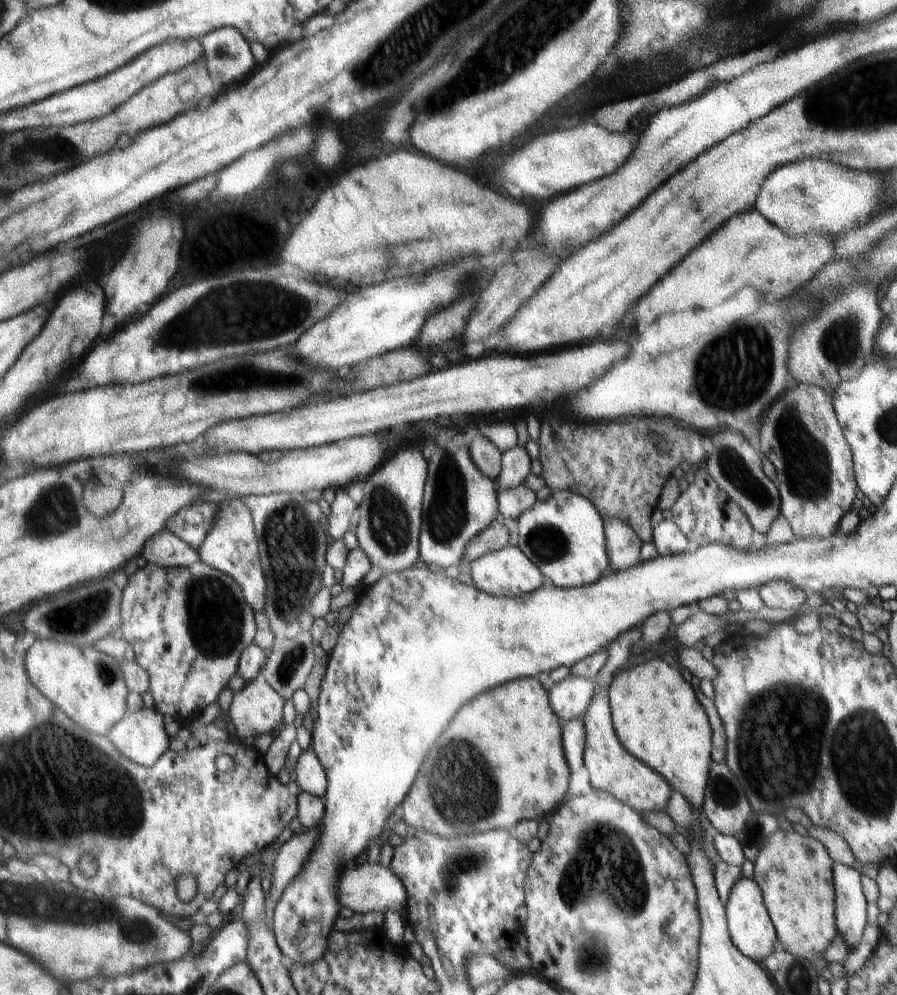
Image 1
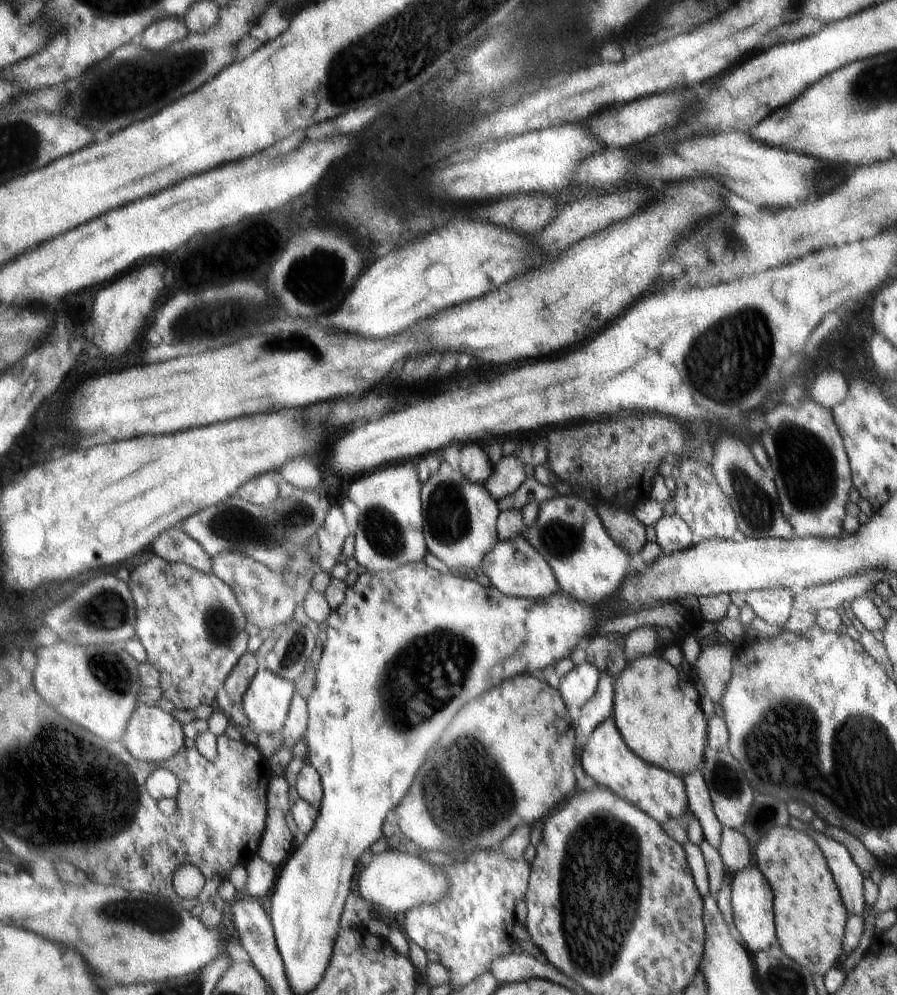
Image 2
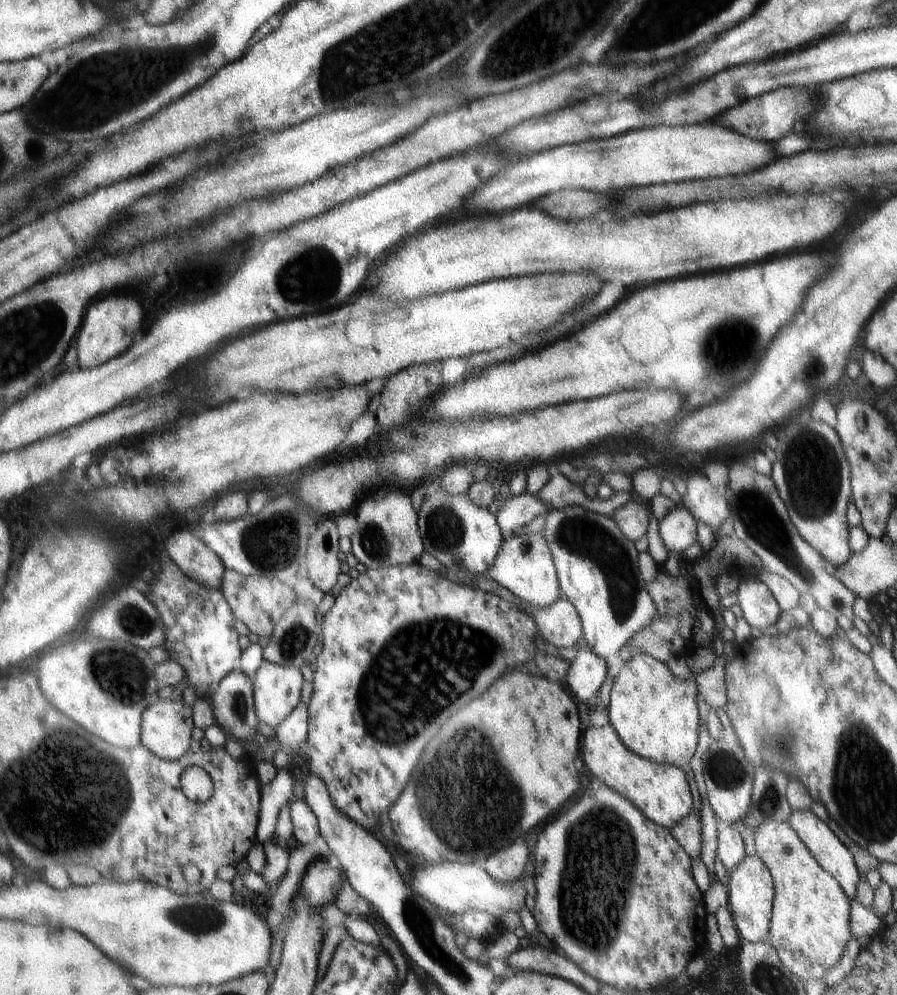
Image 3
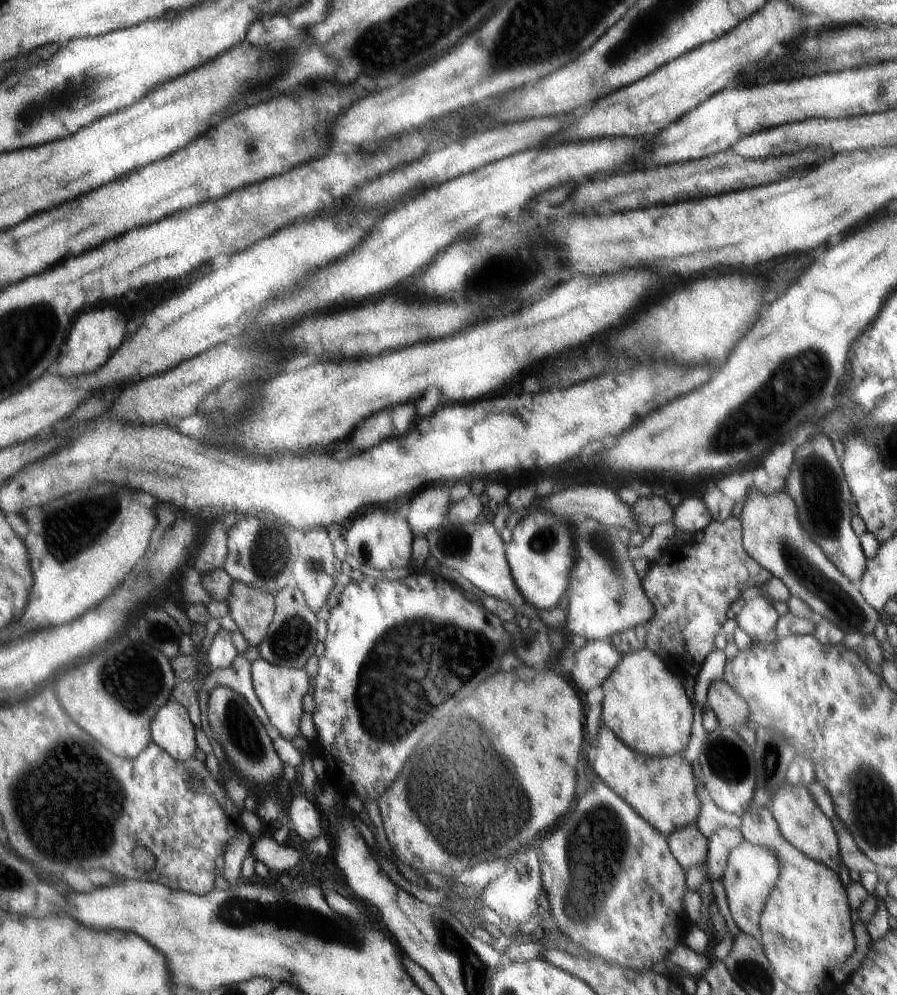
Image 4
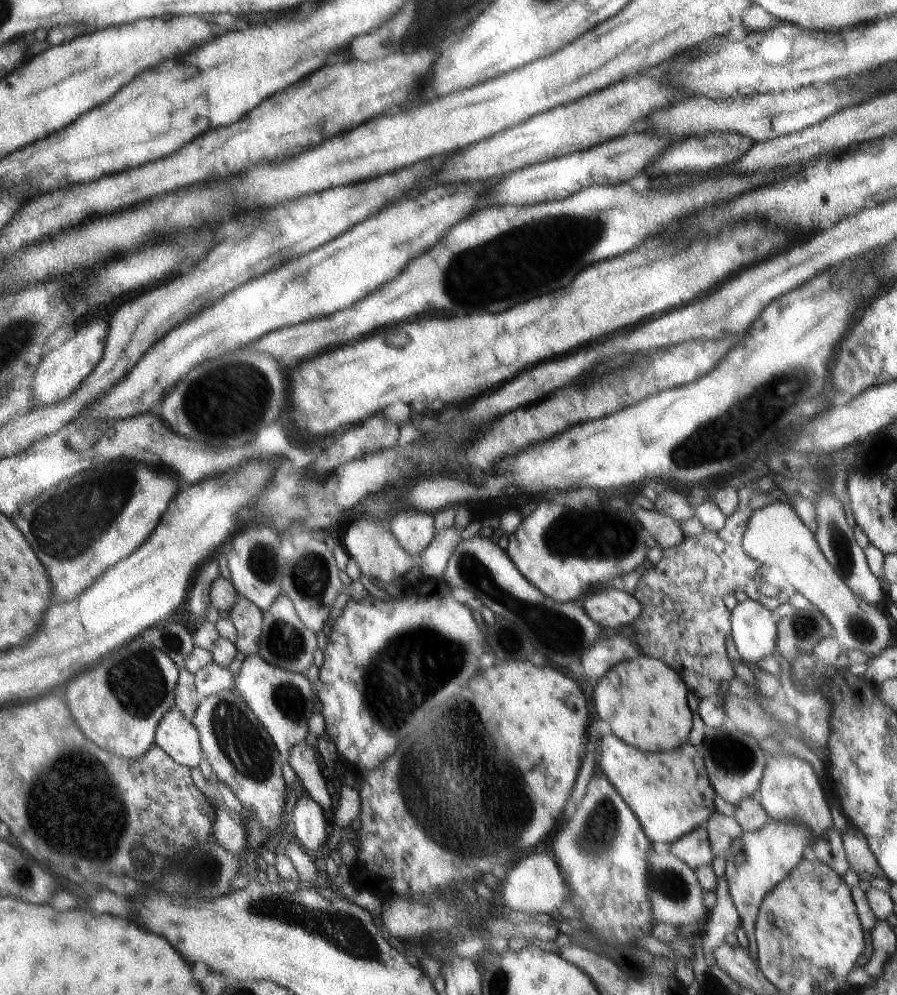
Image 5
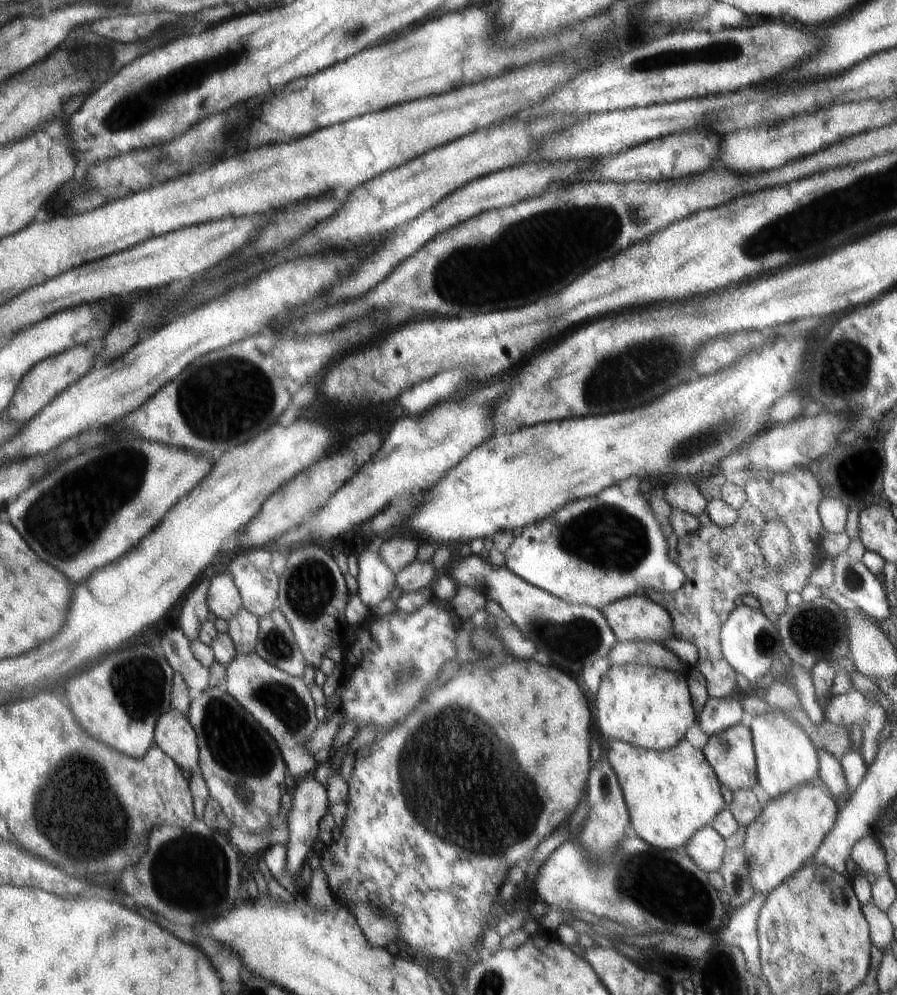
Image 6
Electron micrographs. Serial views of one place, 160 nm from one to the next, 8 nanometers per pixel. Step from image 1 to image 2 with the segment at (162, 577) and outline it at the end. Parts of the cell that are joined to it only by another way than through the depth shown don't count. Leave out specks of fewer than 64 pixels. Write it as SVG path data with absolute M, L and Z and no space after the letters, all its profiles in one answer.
M150 553L144 566L132 570L127 586L136 604L136 637L146 651L147 663L160 672L162 696L176 709L194 710L200 704L214 707L226 676L246 652L246 620L239 600L228 584L204 573Z

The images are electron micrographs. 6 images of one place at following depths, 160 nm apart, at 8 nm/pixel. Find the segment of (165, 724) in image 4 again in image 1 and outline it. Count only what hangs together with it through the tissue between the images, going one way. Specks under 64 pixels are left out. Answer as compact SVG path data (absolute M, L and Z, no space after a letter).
M144 706L135 713L126 713L105 736L134 764L152 766L169 749L170 740L162 724L162 715Z

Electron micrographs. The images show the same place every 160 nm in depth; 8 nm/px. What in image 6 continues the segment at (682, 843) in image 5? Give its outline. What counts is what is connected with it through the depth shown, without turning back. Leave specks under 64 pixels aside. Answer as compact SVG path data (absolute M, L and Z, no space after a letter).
M711 826L700 828L685 850L704 872L719 872L727 851L724 838Z

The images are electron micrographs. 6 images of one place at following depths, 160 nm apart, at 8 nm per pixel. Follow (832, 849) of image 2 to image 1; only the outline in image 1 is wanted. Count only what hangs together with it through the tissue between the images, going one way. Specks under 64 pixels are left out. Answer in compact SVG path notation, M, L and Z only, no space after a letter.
M833 863L835 890L835 927L851 951L860 944L866 919L866 903L861 873L842 863Z

